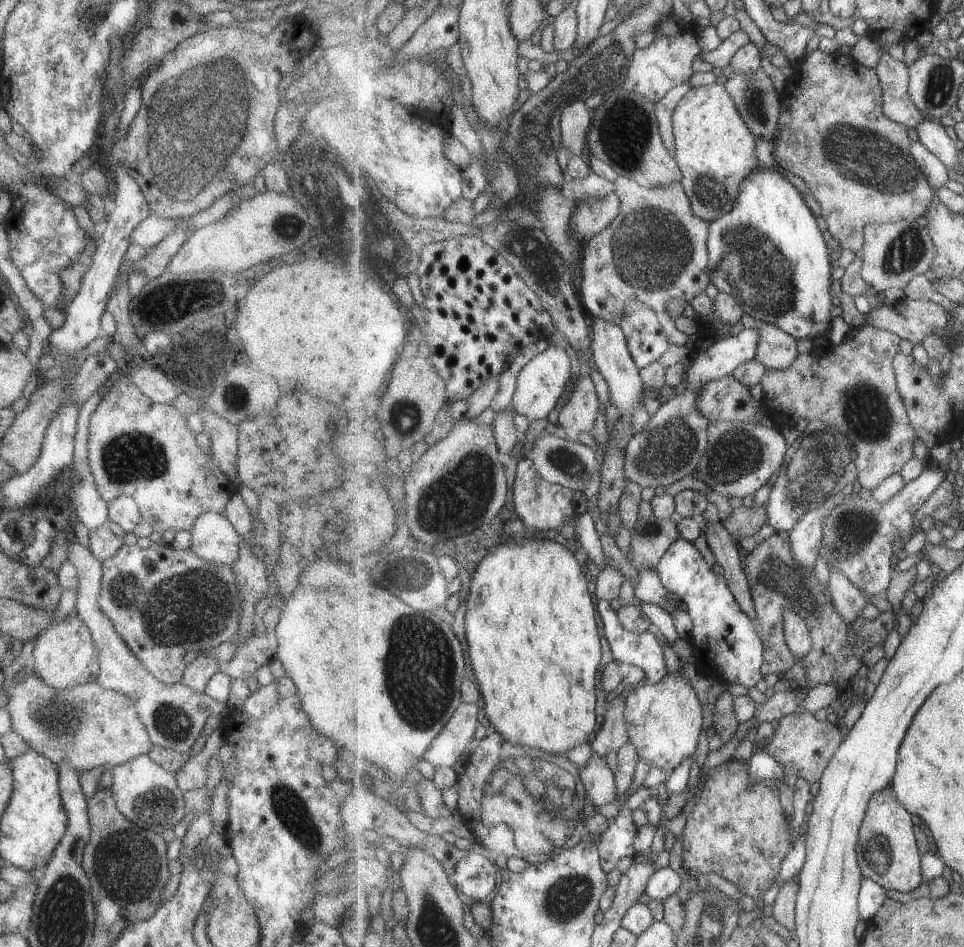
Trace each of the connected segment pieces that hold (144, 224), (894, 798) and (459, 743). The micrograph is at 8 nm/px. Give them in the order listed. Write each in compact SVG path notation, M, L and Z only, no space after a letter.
M151 214L134 228L130 240L136 246L142 246L142 248L150 250L150 248L158 246L176 228L178 228L176 219L158 218L158 216Z
M892 785L873 798L866 817L859 846L859 861L865 878L872 879L889 890L908 894L924 883L923 854L917 837L917 827L912 814L899 799Z
M462 703L452 721L446 725L436 742L424 754L423 760L430 762L434 767L458 766L458 760L463 758L464 750L470 747L478 728L478 703Z

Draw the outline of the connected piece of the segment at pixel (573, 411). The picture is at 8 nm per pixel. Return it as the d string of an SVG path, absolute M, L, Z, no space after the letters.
M583 371L572 396L562 409L559 420L563 427L574 435L593 432L600 416L600 398L596 382L590 372Z

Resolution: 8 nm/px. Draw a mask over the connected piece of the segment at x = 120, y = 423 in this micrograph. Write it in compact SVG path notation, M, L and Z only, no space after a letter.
M120 376L112 390L102 397L96 412L89 422L90 468L96 478L98 494L106 504L127 496L138 504L140 514L154 531L190 531L196 518L205 512L225 514L226 504L235 491L235 486L220 470L211 456L208 456L196 441L196 435L188 426L187 417L173 405L160 404L150 400L138 390L126 376Z

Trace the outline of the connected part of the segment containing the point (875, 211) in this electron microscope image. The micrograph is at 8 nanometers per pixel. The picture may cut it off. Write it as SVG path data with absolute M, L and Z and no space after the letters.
M818 49L807 55L802 64L798 64L800 80L794 86L794 93L787 90L783 93L775 157L784 172L792 172L807 182L821 204L829 232L841 242L843 248L849 248L857 254L864 250L866 226L902 220L916 223L918 218L928 214L937 198L937 190L912 154L910 126L896 122L886 114L886 88L879 72L854 59L834 60Z

